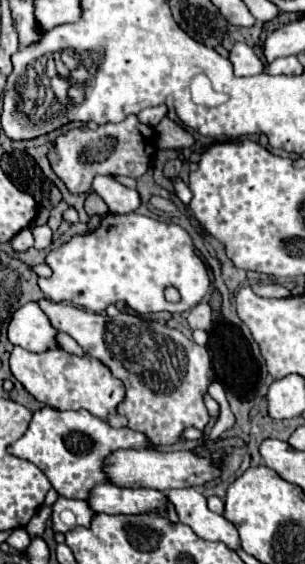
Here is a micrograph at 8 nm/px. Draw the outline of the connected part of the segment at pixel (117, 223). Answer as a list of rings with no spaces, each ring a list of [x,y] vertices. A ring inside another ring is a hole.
[[[137,212],[107,214],[95,230],[85,232],[85,234],[75,234],[63,246],[51,250],[45,258],[45,264],[53,270],[53,274],[49,278],[39,278],[39,288],[43,290],[45,296],[49,296],[49,300],[73,302],[73,306],[83,306],[83,308],[93,310],[97,314],[103,312],[109,304],[117,304],[117,302],[125,302],[137,314],[185,312],[185,310],[191,310],[193,306],[197,306],[211,286],[209,270],[207,270],[205,262],[201,260],[201,256],[195,252],[189,232],[185,228],[181,228],[179,224],[153,220],[153,218],[137,214]],[[149,274],[153,274],[153,294],[165,296],[165,288],[173,286],[179,290],[179,296],[183,302],[195,302],[195,304],[193,306],[179,306],[179,302],[171,304],[167,300],[153,300],[153,294],[147,294],[147,280],[137,280],[137,276],[143,278]]]

